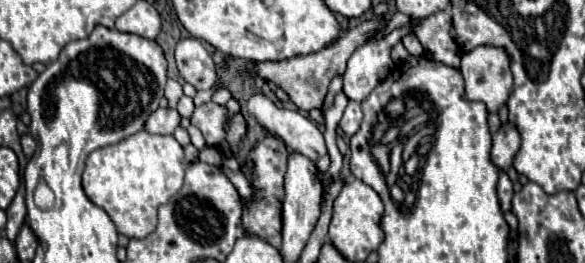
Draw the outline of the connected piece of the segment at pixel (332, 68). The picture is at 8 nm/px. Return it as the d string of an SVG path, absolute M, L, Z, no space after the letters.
M368 20L368 22L362 22L356 28L350 28L342 38L338 38L334 44L326 46L326 50L320 50L318 54L310 54L306 58L290 58L286 62L254 62L250 74L252 76L260 76L266 82L274 82L304 112L308 112L312 108L322 108L322 100L326 96L326 90L328 90L330 80L336 74L340 74L340 76L344 74L346 62L348 62L350 54L358 46L362 46L372 32L376 32L382 26L384 26L384 20Z

